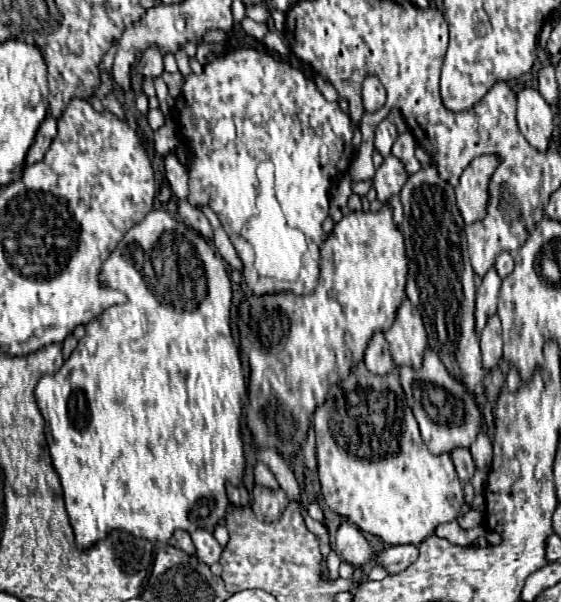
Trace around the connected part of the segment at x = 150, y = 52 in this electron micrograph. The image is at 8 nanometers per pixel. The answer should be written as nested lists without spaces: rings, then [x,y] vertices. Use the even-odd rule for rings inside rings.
[[[149,47],[145,51],[145,55],[139,59],[139,65],[137,65],[137,71],[143,75],[143,77],[159,77],[163,73],[163,55],[157,47]]]

